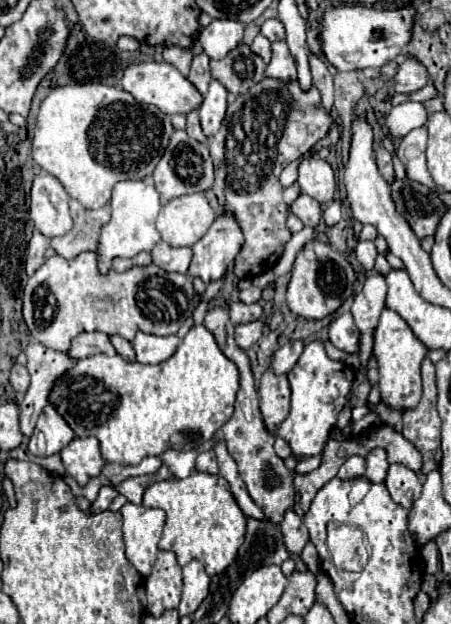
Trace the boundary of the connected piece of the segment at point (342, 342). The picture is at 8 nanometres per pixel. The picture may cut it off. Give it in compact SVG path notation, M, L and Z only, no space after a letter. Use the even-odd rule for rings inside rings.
M342 311L330 321L328 339L334 347L348 353L356 353L356 327L354 327L350 311Z

